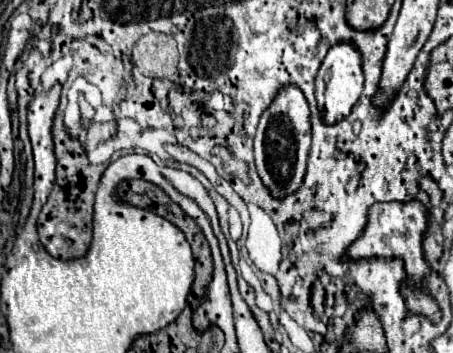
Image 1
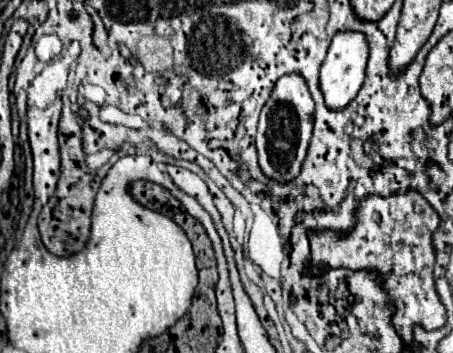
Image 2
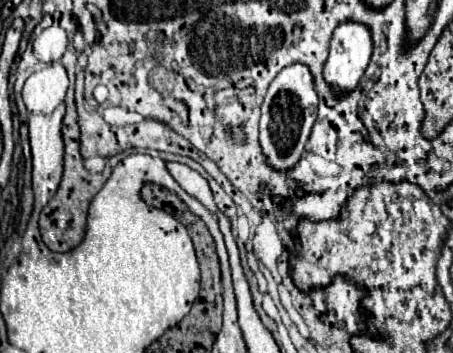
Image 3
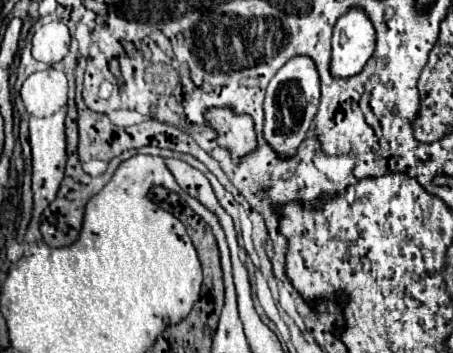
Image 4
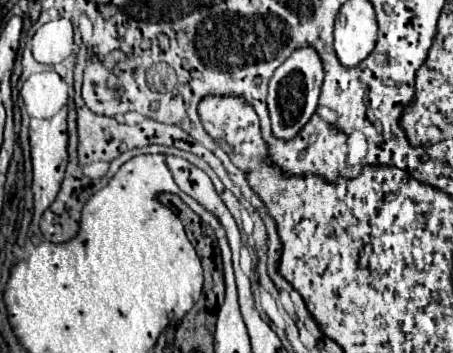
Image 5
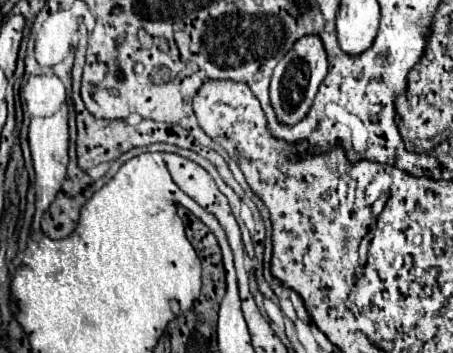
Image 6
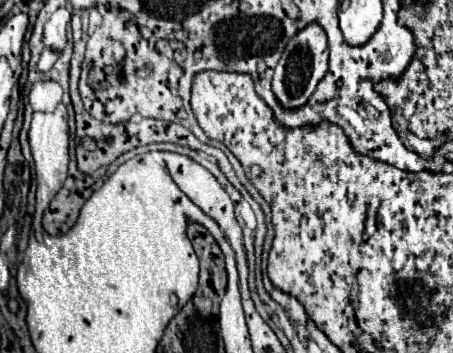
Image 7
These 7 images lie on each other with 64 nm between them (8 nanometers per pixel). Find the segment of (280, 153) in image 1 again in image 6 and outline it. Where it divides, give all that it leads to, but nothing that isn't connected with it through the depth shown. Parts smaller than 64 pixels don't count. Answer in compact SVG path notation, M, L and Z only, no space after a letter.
M308 34L296 40L296 44L286 52L286 56L274 68L274 76L270 82L270 102L276 110L278 120L286 124L294 124L302 120L308 108L312 106L318 86L322 84L326 74L328 74L328 58L326 58L324 42L320 40L320 36Z

